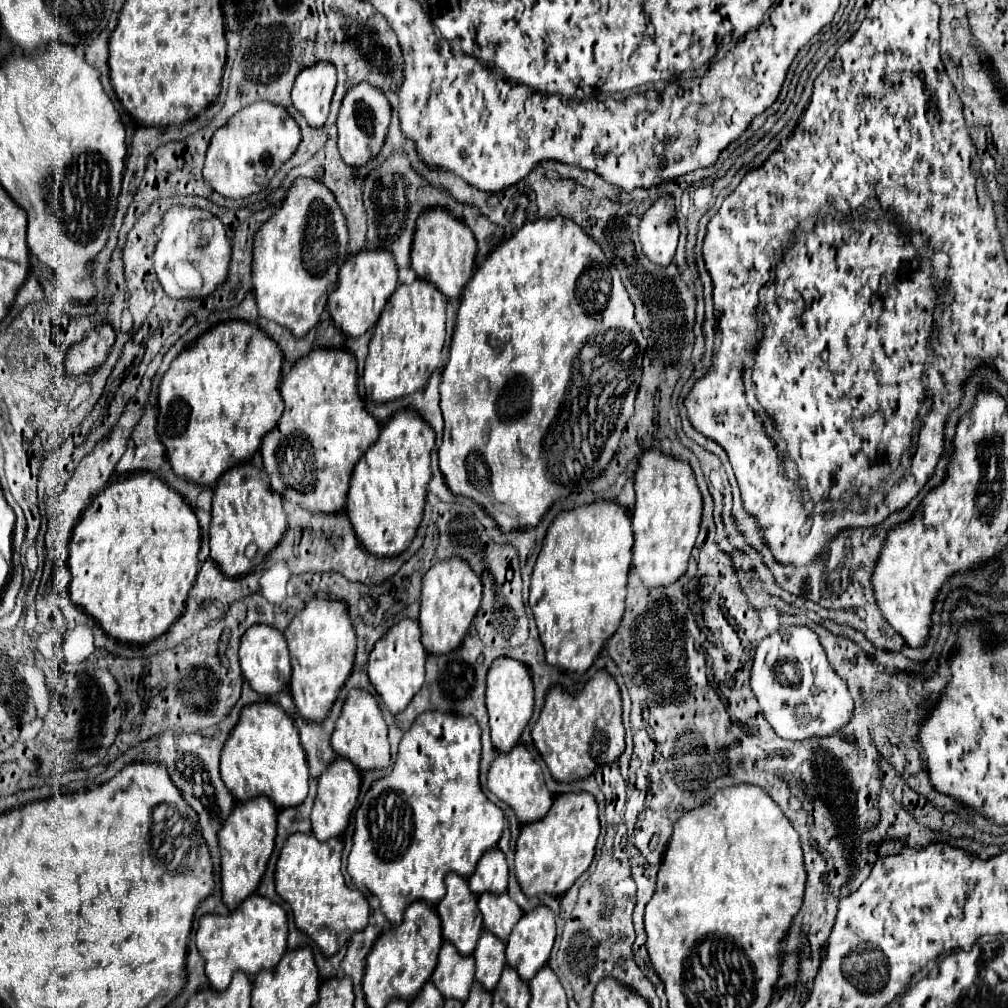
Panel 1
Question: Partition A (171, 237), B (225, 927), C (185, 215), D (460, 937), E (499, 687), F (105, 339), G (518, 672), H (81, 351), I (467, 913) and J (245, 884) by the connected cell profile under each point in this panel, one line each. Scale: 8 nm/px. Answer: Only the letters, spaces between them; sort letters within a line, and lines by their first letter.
A C
B
D I
E G
F H
J

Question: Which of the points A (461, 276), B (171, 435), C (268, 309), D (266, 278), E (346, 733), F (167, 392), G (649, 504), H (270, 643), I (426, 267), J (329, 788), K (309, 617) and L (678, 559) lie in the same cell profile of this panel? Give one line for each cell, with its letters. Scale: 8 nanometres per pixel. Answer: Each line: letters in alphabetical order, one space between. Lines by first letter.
A I
B F
C D
E
G L
H
J
K

